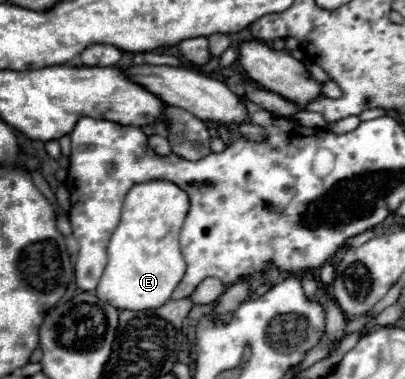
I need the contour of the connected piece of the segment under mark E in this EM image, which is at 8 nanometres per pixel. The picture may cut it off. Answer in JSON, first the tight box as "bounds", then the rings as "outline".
{"bounds":[95,180,189,310],"outline":[[[159,180],[159,182],[133,186],[123,202],[121,222],[115,228],[107,246],[109,260],[95,288],[95,294],[99,296],[99,300],[109,302],[117,310],[147,310],[147,308],[159,308],[159,304],[165,304],[171,298],[171,292],[181,282],[185,272],[185,260],[179,250],[179,230],[183,226],[187,212],[189,212],[189,196],[171,182]]]}

